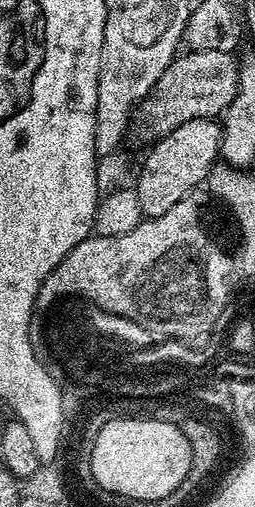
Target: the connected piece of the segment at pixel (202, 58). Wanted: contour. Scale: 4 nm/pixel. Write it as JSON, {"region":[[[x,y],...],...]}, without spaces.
{"region":[[[185,51],[174,57],[173,62],[163,71],[149,94],[141,100],[133,117],[132,134],[139,137],[146,133],[149,139],[166,137],[175,127],[191,123],[191,119],[217,119],[235,99],[239,87],[239,61],[230,51]]]}

